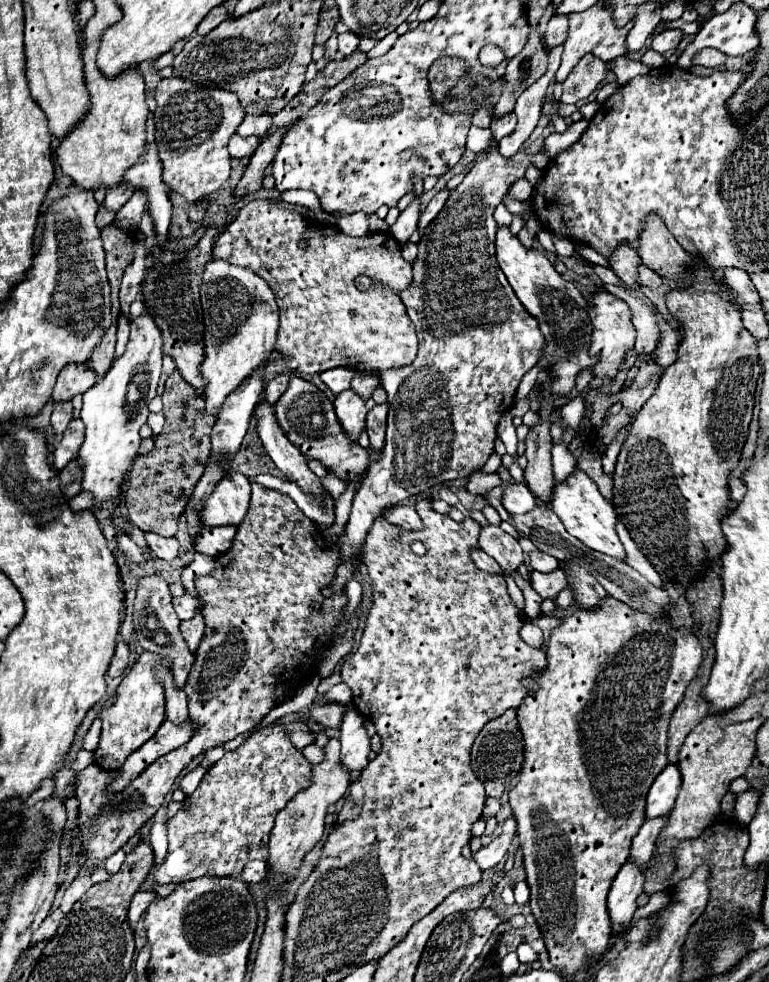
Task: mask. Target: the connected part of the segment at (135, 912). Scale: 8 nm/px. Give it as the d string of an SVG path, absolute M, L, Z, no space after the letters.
M141 889L141 891L137 891L137 895L133 897L131 907L129 907L129 919L131 919L131 927L133 927L133 929L135 929L137 921L141 919L141 915L147 911L147 907L149 907L149 903L151 903L153 897L155 897L155 893L153 893L151 889Z

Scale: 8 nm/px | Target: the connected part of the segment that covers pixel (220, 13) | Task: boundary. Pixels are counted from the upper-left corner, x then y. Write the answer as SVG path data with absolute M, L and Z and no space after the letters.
M219 5L219 7L215 7L201 23L199 23L199 27L197 27L197 35L207 35L211 29L215 29L219 23L223 23L225 19L227 19L229 15L227 15L227 9L223 7L223 5Z

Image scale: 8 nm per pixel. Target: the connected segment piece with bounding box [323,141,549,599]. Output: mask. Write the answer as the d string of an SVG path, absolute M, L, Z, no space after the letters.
M493 141L487 151L489 155L471 167L463 183L451 191L441 213L421 231L419 255L413 263L413 281L405 291L401 291L401 299L419 337L419 353L411 365L379 373L381 385L387 391L389 405L385 445L377 461L369 465L367 475L355 493L349 521L345 525L345 531L339 535L341 563L337 565L335 577L325 587L325 599L333 599L343 593L347 581L353 577L361 561L365 535L373 521L383 515L385 509L401 503L411 495L427 491L433 485L469 477L471 471L479 469L487 461L487 457L493 453L493 441L497 437L495 429L501 415L513 407L515 391L523 375L531 367L535 367L543 355L545 341L543 333L539 331L539 321L529 315L527 309L519 303L501 267L497 265L497 223L493 219L493 211L503 201L511 183L525 175L529 163L545 169L549 161L545 155L539 153L517 153L517 159L507 159L499 155L497 141Z

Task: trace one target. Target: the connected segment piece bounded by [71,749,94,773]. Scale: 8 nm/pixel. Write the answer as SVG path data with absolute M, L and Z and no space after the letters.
M82 749L77 754L77 759L73 762L71 768L78 773L79 771L85 769L85 767L89 766L90 764L94 763L93 754L85 749Z

